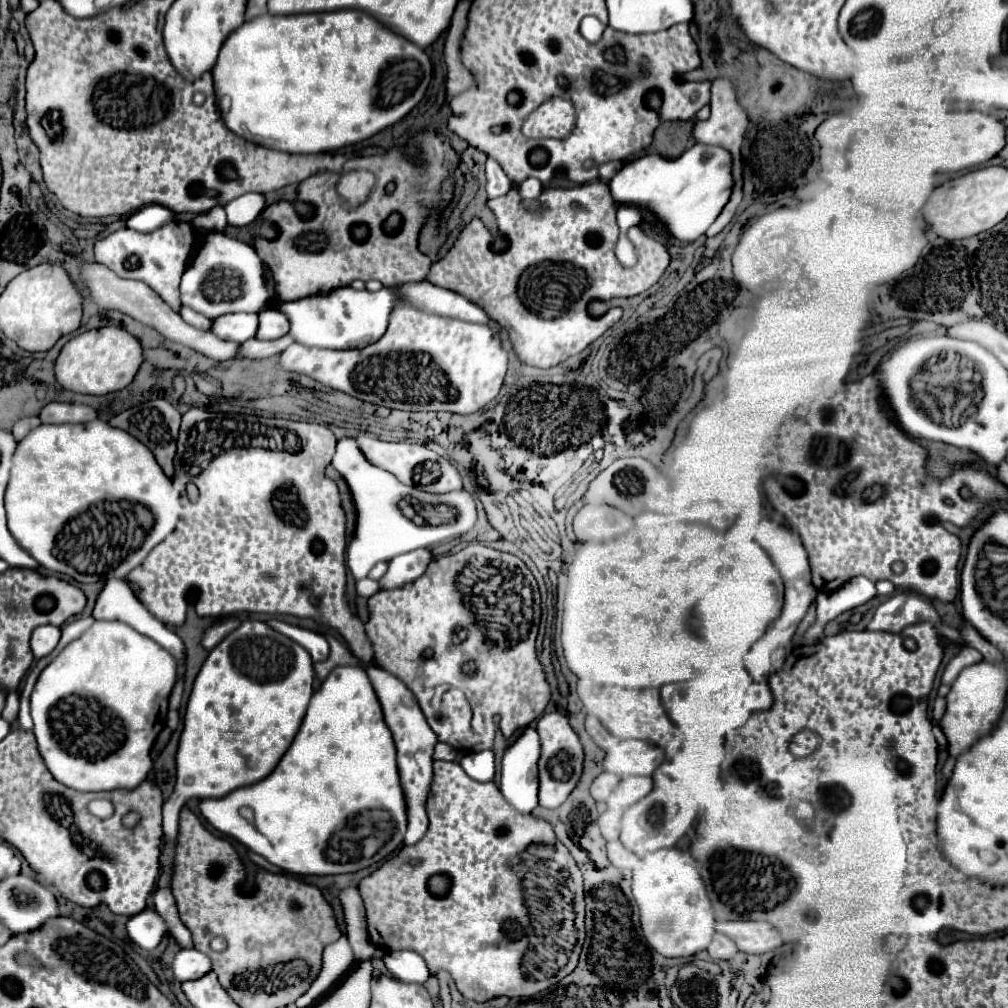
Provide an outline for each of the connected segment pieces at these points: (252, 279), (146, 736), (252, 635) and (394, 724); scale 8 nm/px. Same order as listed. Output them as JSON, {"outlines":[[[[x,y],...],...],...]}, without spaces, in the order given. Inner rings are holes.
{"outlines":[[[[209,233],[199,253],[181,279],[181,303],[209,319],[227,313],[259,313],[267,307],[271,291],[265,283],[265,267],[253,247],[223,233]]],[[[95,621],[39,675],[31,693],[33,733],[51,775],[75,791],[135,789],[151,771],[151,747],[165,727],[177,659],[119,621]]],[[[243,621],[235,631],[231,631],[211,653],[209,657],[205,659],[197,679],[195,679],[195,685],[193,685],[193,691],[191,691],[191,697],[189,697],[189,703],[187,703],[187,713],[185,713],[185,723],[183,723],[183,733],[181,733],[181,741],[179,741],[179,751],[177,751],[177,785],[175,785],[175,791],[173,795],[165,801],[163,805],[163,841],[165,845],[161,847],[161,857],[159,857],[159,865],[161,865],[161,873],[167,873],[169,875],[169,887],[171,887],[171,879],[173,879],[173,871],[175,871],[175,845],[177,845],[177,829],[179,829],[179,811],[183,807],[183,803],[191,797],[197,797],[197,799],[205,799],[205,797],[223,797],[235,789],[241,789],[241,787],[249,787],[253,783],[259,783],[261,779],[265,779],[279,763],[279,759],[283,757],[283,753],[289,749],[293,737],[297,735],[299,731],[299,725],[305,717],[305,711],[307,711],[307,705],[309,705],[309,699],[313,695],[313,663],[311,663],[311,655],[301,647],[297,645],[295,641],[291,641],[289,637],[273,631],[271,627],[267,627],[265,623],[261,621]]],[[[375,665],[366,671],[373,683],[373,689],[377,693],[377,699],[381,703],[385,723],[391,729],[395,745],[397,745],[397,763],[399,763],[403,791],[407,797],[407,815],[409,815],[409,831],[405,835],[404,845],[415,845],[425,835],[425,831],[429,827],[429,819],[425,813],[425,801],[427,801],[427,793],[431,787],[431,779],[433,779],[431,753],[437,743],[437,737],[431,731],[431,727],[427,725],[425,715],[423,715],[415,695],[411,693],[411,689],[407,689],[407,685],[403,685],[403,681],[399,681],[395,675],[391,675],[385,669],[379,669]]]]}

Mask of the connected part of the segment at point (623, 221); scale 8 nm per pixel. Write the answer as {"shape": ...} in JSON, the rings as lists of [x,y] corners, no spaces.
{"shape":[[[621,205],[621,207],[617,209],[617,223],[619,223],[621,231],[627,233],[631,227],[635,227],[635,225],[641,223],[641,213],[639,213],[639,209],[637,209],[637,207],[623,207],[623,205]]]}

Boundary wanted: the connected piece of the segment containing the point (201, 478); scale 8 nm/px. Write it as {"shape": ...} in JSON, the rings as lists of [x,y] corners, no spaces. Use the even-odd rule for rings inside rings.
{"shape":[[[191,409],[183,415],[181,421],[181,433],[179,433],[179,461],[175,463],[175,487],[179,487],[183,499],[183,509],[187,513],[187,527],[177,527],[163,543],[159,543],[141,563],[137,569],[127,575],[127,583],[139,585],[139,599],[141,603],[163,623],[167,625],[183,625],[187,619],[189,607],[195,609],[199,617],[211,617],[211,615],[229,615],[229,613],[267,613],[267,615],[295,615],[295,617],[309,617],[317,623],[329,625],[335,629],[351,647],[353,655],[365,663],[373,659],[371,643],[367,641],[367,635],[363,631],[361,619],[349,609],[349,603],[345,599],[345,587],[347,587],[347,573],[345,573],[345,513],[341,509],[341,497],[335,481],[331,481],[325,475],[325,467],[331,463],[331,457],[335,453],[337,439],[327,427],[315,427],[315,423],[303,423],[303,421],[287,421],[287,419],[273,419],[273,417],[257,417],[257,415],[223,415],[223,413],[209,413],[203,409]],[[195,483],[199,489],[199,499],[189,501],[185,499],[185,485]]]}

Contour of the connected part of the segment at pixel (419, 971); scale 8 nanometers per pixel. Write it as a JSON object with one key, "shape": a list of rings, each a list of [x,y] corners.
{"shape":[[[403,949],[403,951],[391,951],[385,955],[385,967],[391,975],[395,975],[399,981],[407,983],[425,983],[429,979],[429,969],[419,957],[419,953]]]}

